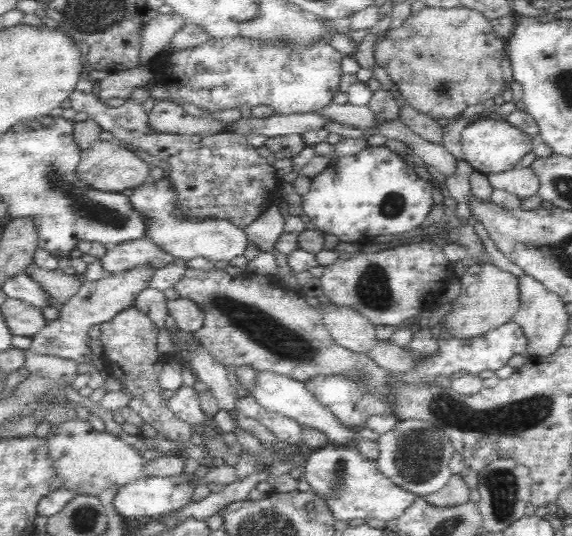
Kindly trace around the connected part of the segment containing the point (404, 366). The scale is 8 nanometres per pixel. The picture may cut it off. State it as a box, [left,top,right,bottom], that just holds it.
[368,340,415,373]

